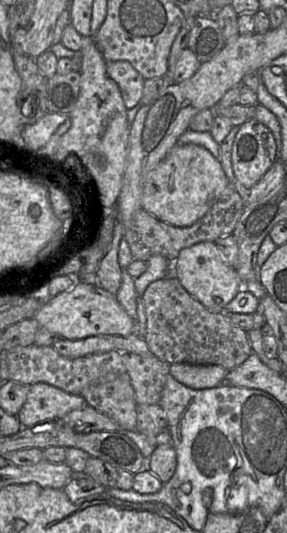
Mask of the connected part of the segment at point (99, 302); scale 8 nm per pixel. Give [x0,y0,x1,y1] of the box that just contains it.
[34,282,136,340]

